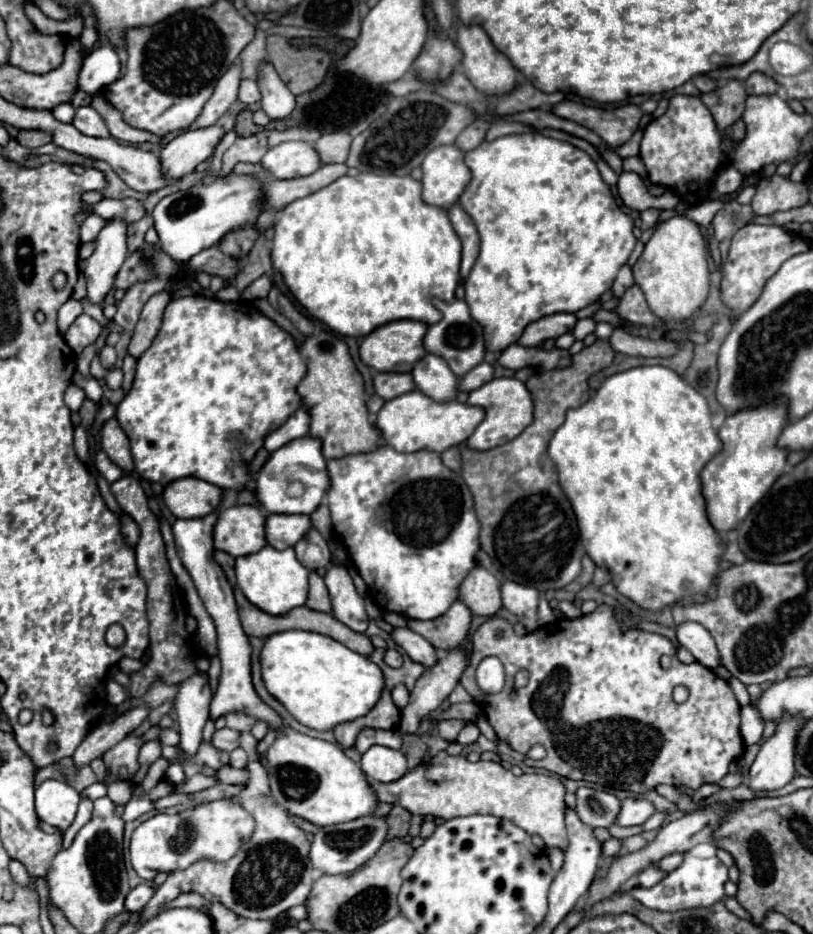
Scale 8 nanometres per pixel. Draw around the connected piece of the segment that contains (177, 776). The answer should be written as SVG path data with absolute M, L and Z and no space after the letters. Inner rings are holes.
M171 763L171 765L169 765L169 769L167 769L167 779L169 779L173 785L179 785L179 783L185 781L185 773L183 773L183 769L181 769L179 763Z

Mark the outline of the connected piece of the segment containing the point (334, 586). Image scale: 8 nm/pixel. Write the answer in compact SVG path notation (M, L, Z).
M331 565L323 579L331 595L333 615L349 629L365 633L369 625L369 617L365 613L365 601L357 593L349 571L343 565Z

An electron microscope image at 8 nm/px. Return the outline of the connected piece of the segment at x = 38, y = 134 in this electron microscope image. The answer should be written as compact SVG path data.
M19 131L17 135L17 143L23 147L41 147L45 143L51 141L51 135L45 131Z

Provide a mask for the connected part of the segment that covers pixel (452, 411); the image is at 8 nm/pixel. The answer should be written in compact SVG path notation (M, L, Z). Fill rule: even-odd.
M415 389L415 391L409 391L405 395L385 401L381 411L377 413L375 427L381 433L383 443L391 445L395 451L429 449L429 451L441 453L447 447L463 443L475 431L475 427L481 423L483 415L485 413L481 407L471 407L457 399L433 401Z

